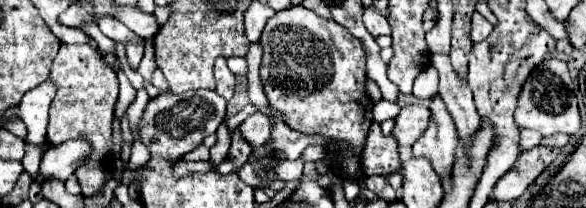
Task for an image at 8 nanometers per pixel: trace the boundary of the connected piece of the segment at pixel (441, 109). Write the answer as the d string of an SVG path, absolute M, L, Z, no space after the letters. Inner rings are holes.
M440 94L430 98L430 112L430 126L420 136L420 140L414 142L412 150L414 156L430 156L434 170L442 180L446 180L454 164L454 148L458 144L458 134Z

